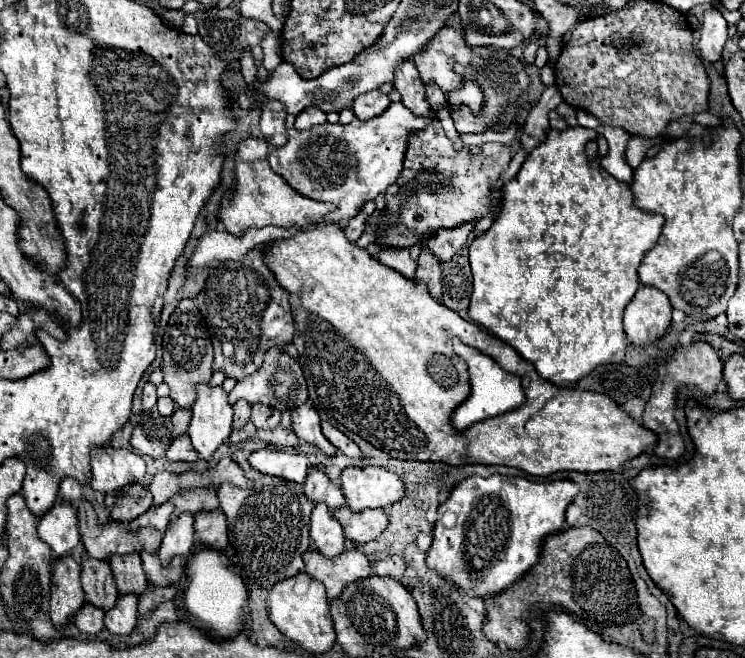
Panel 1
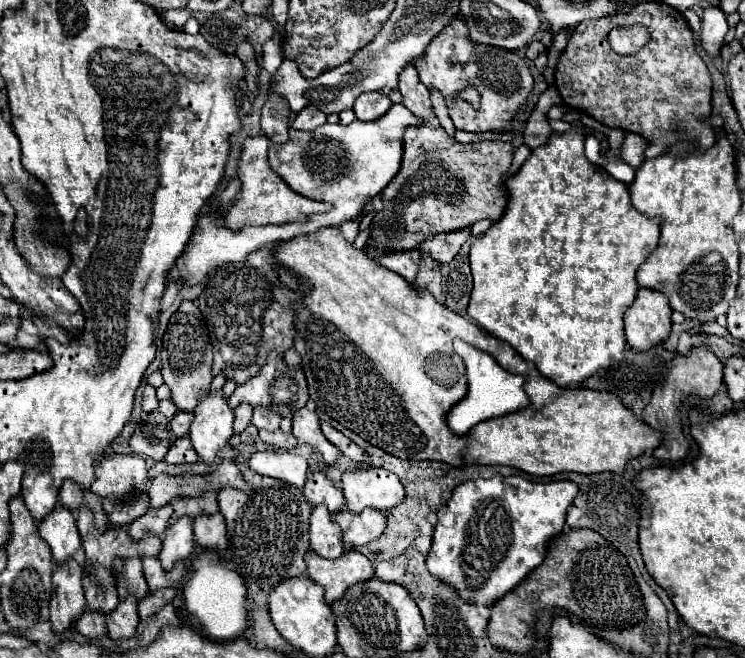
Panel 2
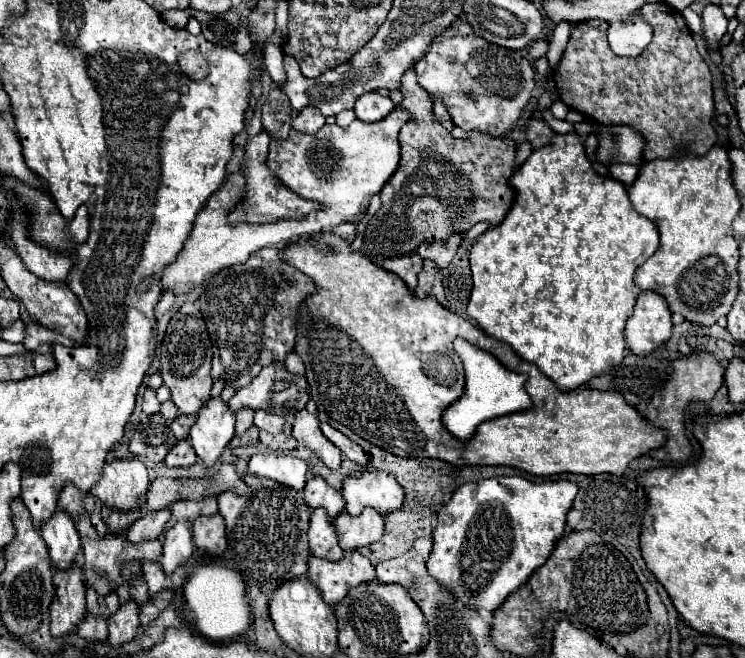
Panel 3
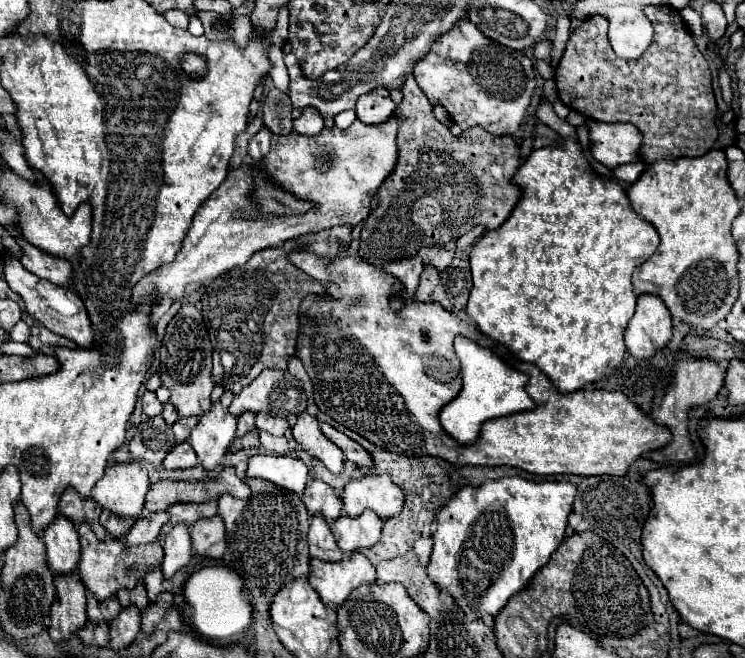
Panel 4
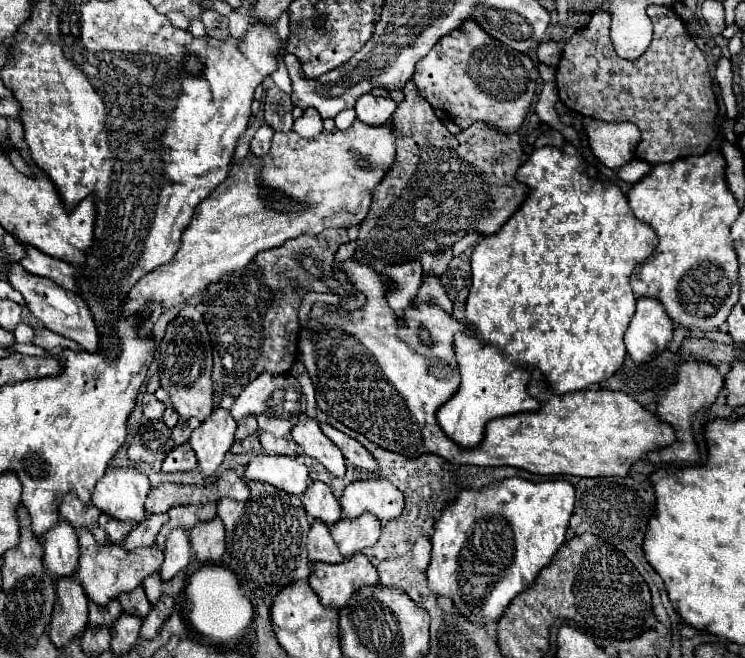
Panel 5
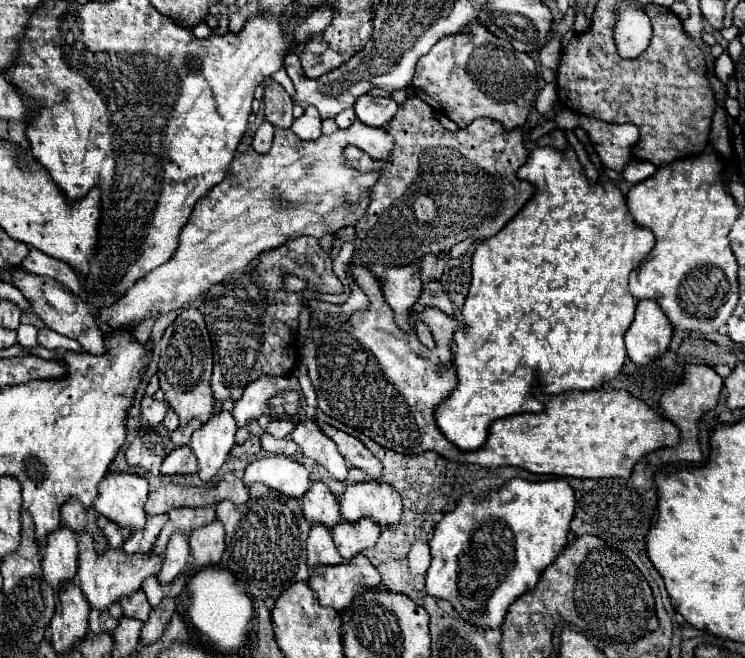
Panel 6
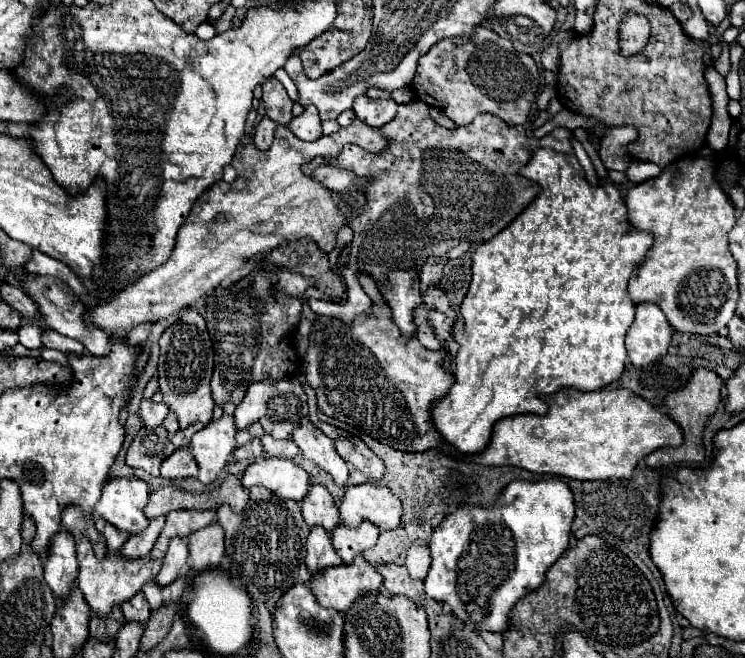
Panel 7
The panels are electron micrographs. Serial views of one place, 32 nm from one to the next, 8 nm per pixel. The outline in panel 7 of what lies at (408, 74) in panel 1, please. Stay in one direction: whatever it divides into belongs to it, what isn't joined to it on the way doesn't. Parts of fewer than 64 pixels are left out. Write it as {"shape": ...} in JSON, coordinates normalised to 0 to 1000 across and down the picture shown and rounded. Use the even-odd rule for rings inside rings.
{"shape":[[[564,152],[540,158],[534,164],[532,179],[513,191],[510,201],[515,210],[521,210],[521,222],[513,228],[513,234],[491,231],[483,222],[464,219],[459,231],[443,243],[446,252],[454,252],[459,258],[470,258],[483,271],[497,271],[489,280],[489,298],[491,310],[481,316],[481,325],[472,322],[472,313],[462,304],[459,295],[443,292],[446,304],[456,316],[456,325],[464,334],[464,343],[475,347],[475,362],[470,368],[467,380],[467,398],[456,407],[459,419],[467,435],[467,453],[462,465],[454,462],[430,462],[430,456],[416,453],[413,462],[427,480],[438,483],[454,483],[456,489],[470,489],[478,480],[497,471],[499,459],[489,438],[481,429],[481,413],[494,416],[507,432],[510,444],[523,438],[521,416],[526,410],[545,410],[545,407],[566,407],[566,401],[577,389],[599,389],[604,377],[628,368],[628,371],[647,371],[663,362],[668,353],[674,353],[687,334],[693,334],[706,313],[725,295],[725,280],[698,267],[698,258],[709,249],[714,240],[714,219],[706,207],[703,191],[682,191],[677,182],[671,182],[663,173],[642,173],[634,188],[615,191],[609,198],[588,191],[577,173],[574,158],[566,158]]]}

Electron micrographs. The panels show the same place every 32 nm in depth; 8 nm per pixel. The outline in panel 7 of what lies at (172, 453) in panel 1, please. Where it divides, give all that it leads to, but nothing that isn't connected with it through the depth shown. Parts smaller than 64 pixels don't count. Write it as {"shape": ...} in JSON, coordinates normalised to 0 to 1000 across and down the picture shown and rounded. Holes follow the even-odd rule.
{"shape":[[[252,681],[236,684],[231,693],[226,693],[215,708],[217,726],[260,726],[266,723],[266,705]]]}

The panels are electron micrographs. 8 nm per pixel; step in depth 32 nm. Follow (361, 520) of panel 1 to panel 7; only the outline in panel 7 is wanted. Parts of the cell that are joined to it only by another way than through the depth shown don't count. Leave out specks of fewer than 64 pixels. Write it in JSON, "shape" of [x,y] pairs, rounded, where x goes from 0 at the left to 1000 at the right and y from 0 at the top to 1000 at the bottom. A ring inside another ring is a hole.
{"shape":[[[497,793],[483,796],[478,805],[454,799],[446,809],[446,827],[448,827],[448,836],[454,839],[454,845],[462,851],[462,857],[472,857],[472,851],[481,842],[486,842],[489,836],[494,836],[505,827],[507,812],[510,812],[510,805]]]}

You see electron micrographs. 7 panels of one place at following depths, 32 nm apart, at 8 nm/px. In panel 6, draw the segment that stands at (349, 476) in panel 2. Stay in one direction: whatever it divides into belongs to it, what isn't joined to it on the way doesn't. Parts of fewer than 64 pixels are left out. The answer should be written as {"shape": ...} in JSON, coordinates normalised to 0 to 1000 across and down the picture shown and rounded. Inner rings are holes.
{"shape":[[[483,733],[464,739],[456,757],[456,781],[462,793],[478,796],[494,784],[507,799],[521,802],[534,796],[540,781],[540,757],[515,733]]]}

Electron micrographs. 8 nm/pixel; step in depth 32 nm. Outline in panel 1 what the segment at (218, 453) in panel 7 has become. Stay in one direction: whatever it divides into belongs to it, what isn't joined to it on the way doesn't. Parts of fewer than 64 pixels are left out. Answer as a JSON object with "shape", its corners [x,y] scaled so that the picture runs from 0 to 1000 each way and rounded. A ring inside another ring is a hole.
{"shape":[[[266,587],[266,605],[258,617],[258,638],[252,663],[263,687],[282,702],[293,678],[311,660],[311,617],[301,593],[285,587]]]}

